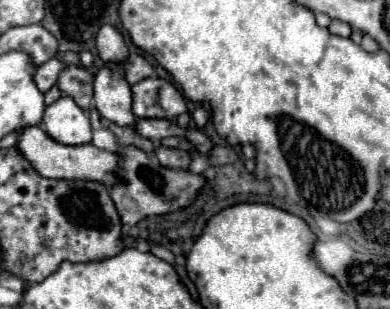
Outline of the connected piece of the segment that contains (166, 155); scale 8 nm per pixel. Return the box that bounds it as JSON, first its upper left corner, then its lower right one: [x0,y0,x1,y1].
[155,146,191,170]

